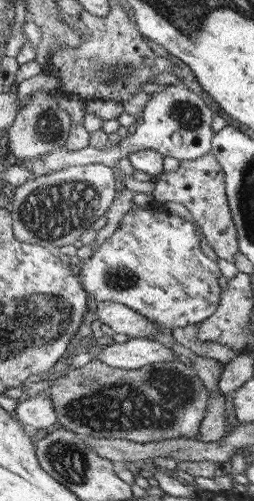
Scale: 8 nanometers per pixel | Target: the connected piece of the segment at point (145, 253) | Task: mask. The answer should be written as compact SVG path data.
M133 204L132 210L127 212L122 218L119 228L117 228L117 231L113 234L113 236L107 239L104 244L100 245L98 249L93 252L92 256L83 261L80 283L84 286L84 289L87 290L93 298L95 298L95 300L117 302L119 304L127 305L129 308L135 310L135 312L138 312L139 314L147 317L147 319L157 323L157 325L161 325L168 329L174 329L177 328L177 326L179 326L179 328L183 328L184 326L189 326L189 324L203 322L204 320L207 320L207 318L209 318L209 316L211 316L220 305L222 291L219 288L217 280L219 280L219 277L222 276L222 274L217 262L211 260L211 258L207 257L203 253L203 250L201 250L202 234L198 232L198 229L199 227L192 224L189 220L172 215L162 206L153 206L146 209Z

